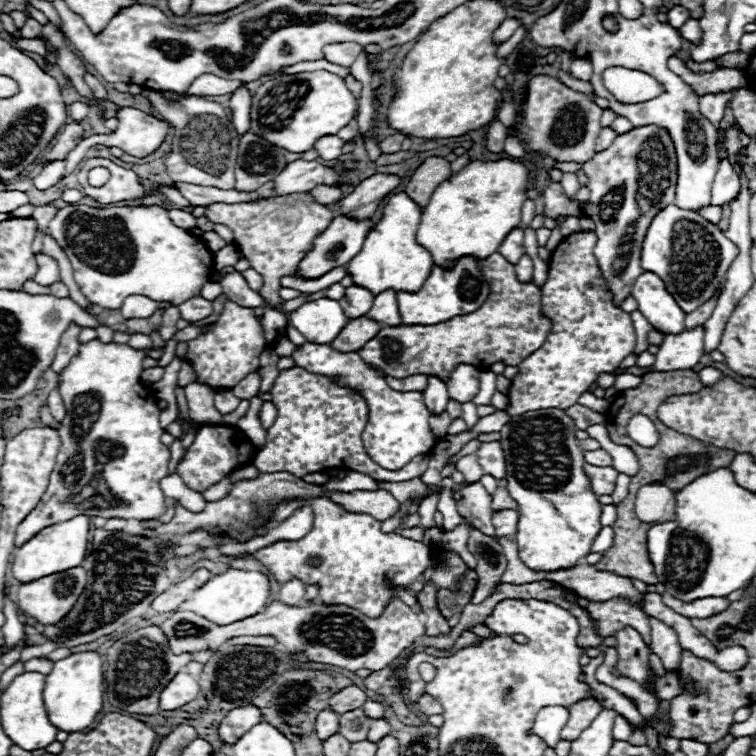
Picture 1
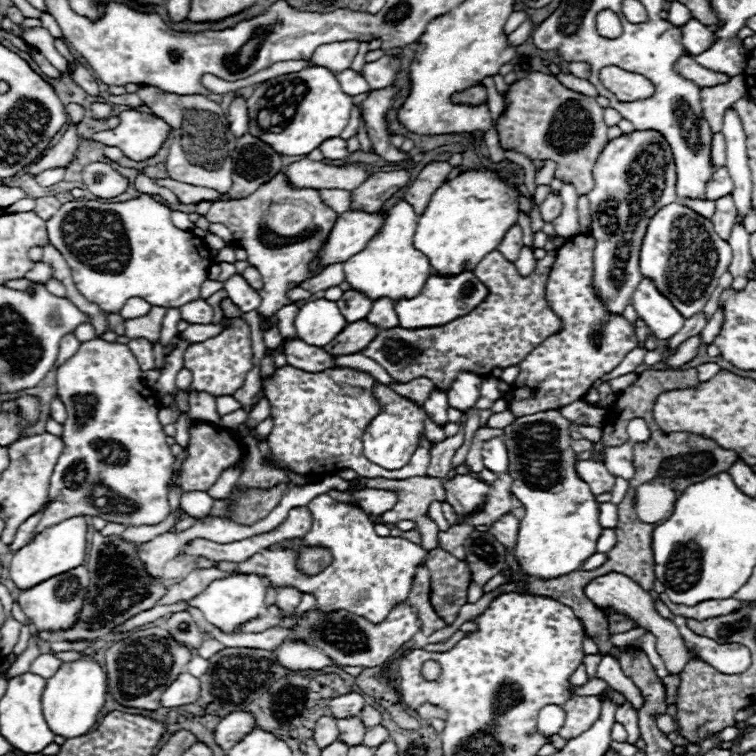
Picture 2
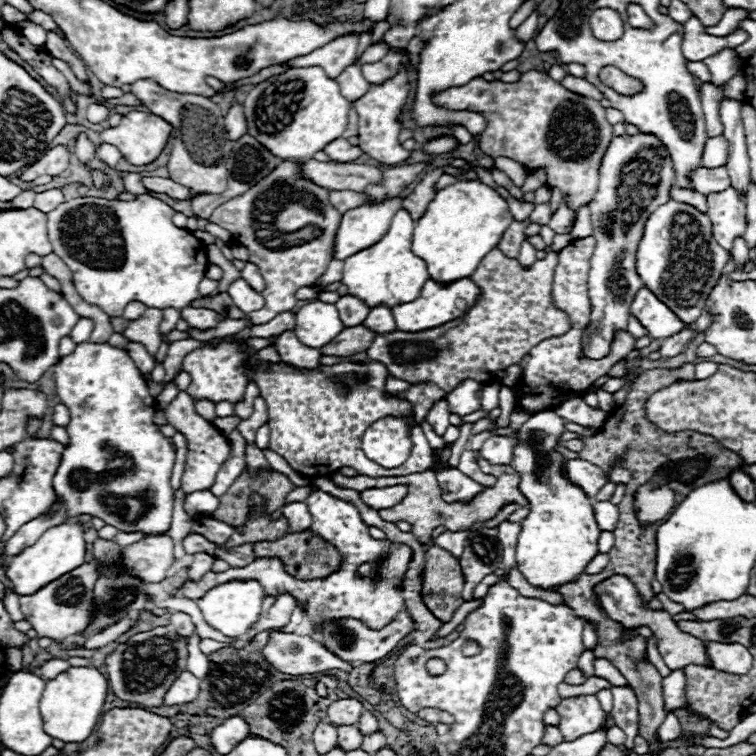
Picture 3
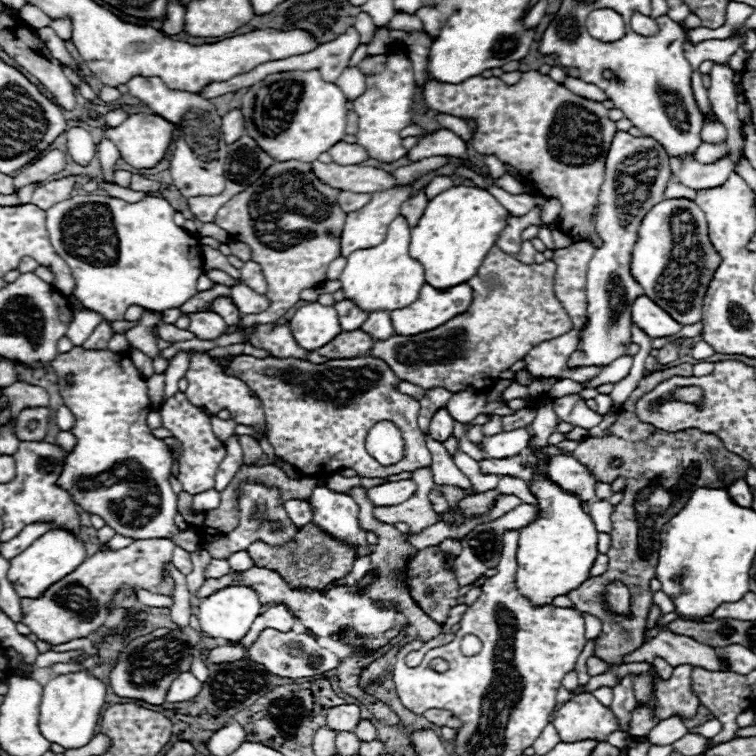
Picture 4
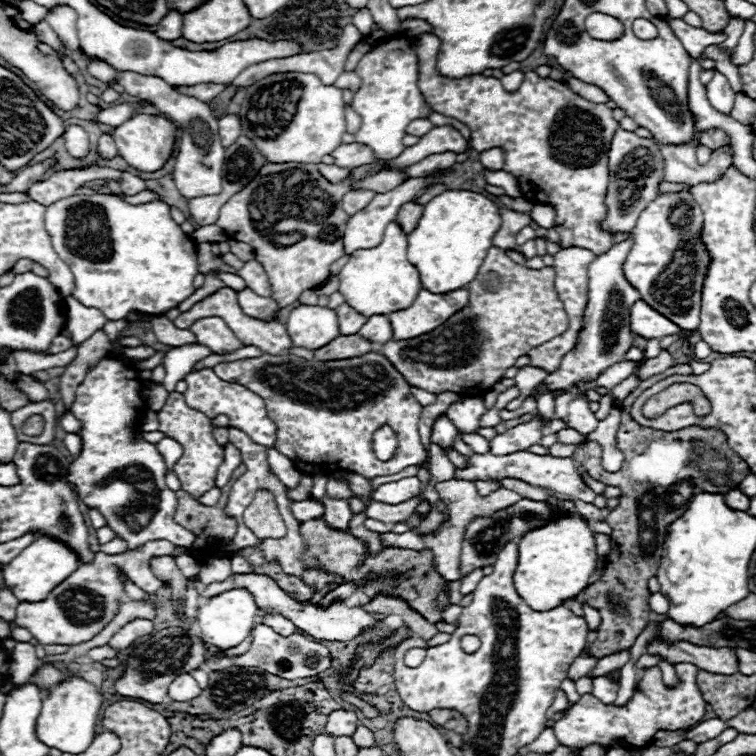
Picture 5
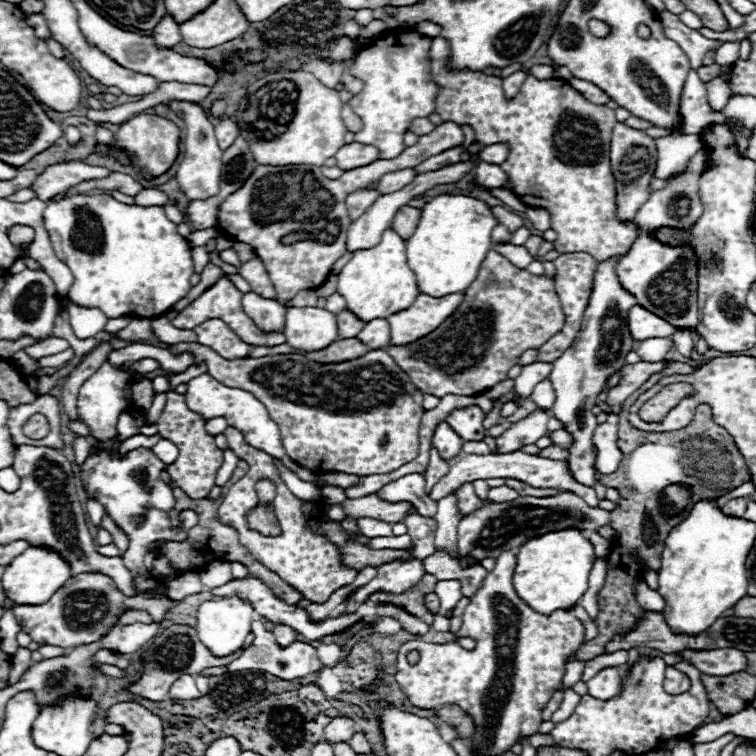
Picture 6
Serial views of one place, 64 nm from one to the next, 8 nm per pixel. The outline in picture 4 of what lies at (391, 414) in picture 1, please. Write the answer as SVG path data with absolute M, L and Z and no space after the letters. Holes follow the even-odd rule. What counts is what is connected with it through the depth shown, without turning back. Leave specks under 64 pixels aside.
M272 324L256 326L256 332L246 342L268 350L276 358L308 360L310 354L308 350L300 350L300 346L296 346L296 340L292 338L292 330L288 326L276 326L276 328L272 328ZM380 422L372 426L366 438L366 450L382 466L392 466L404 458L404 438L394 422Z

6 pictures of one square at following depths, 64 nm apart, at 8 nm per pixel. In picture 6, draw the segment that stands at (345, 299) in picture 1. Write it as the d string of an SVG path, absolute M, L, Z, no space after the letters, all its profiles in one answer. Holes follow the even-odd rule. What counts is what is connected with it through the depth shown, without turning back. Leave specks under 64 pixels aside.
M342 310L338 314L338 336L340 338L354 338L364 328L364 320L356 318L352 312Z

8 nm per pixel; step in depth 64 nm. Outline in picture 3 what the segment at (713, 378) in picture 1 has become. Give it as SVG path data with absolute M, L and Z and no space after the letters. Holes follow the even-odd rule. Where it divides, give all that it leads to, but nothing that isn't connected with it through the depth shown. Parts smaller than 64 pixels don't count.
M700 362L700 364L696 364L696 378L698 380L710 378L716 370L718 370L718 364L714 364L714 362Z

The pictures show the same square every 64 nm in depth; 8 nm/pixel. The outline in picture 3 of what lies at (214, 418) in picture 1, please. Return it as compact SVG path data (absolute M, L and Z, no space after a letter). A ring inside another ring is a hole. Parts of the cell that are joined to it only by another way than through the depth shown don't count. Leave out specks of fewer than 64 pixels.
M207 399L194 401L194 406L196 412L209 421L217 417L215 413L215 404Z

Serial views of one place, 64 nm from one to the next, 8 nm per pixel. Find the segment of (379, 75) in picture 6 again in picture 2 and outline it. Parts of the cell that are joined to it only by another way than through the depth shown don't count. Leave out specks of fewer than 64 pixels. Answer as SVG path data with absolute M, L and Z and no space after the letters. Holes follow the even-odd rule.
M394 86L372 90L358 106L364 110L368 136L376 148L376 154L388 162L398 162L404 160L404 152L396 150L390 144L390 134L386 130L386 112L392 104L392 96L394 96Z

